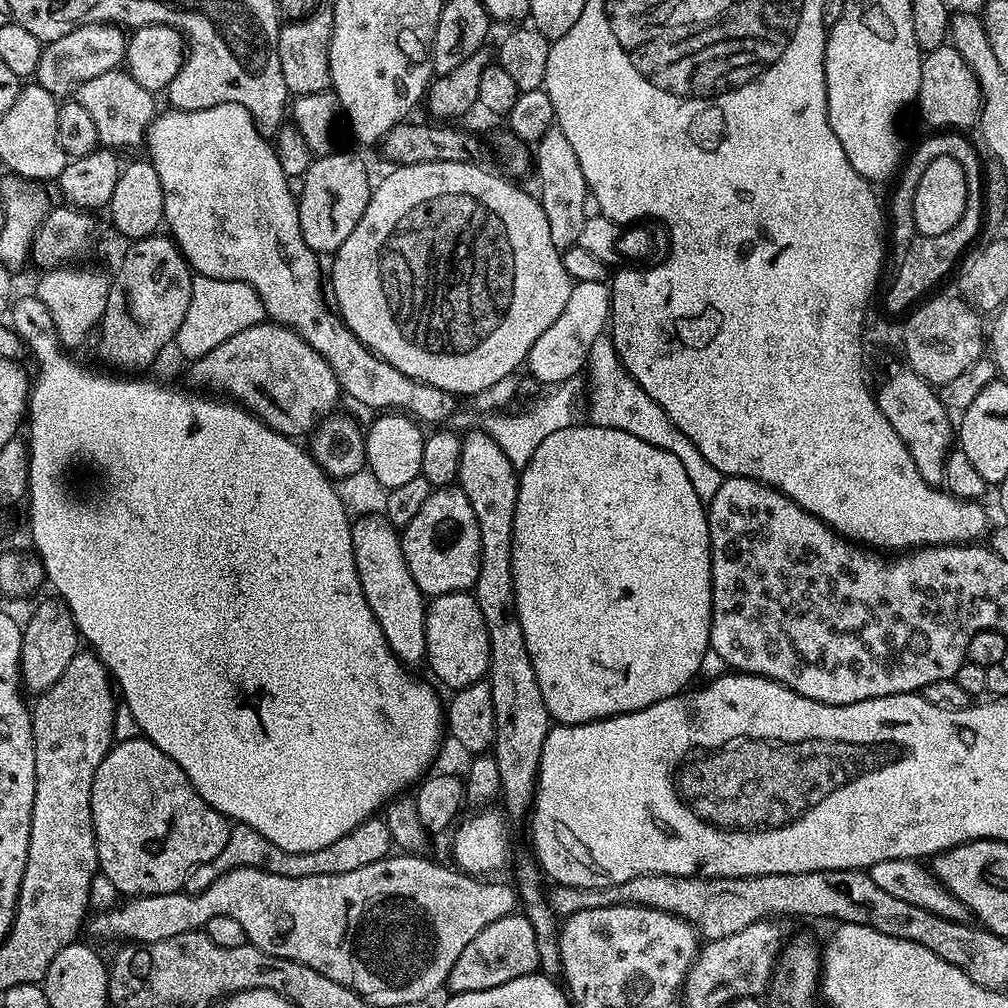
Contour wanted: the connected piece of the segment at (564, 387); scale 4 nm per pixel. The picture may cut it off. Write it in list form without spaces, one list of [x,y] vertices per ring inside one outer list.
[[[577,378],[555,385],[551,390],[545,392],[548,393],[532,402],[537,402],[537,404],[530,405],[525,412],[520,412],[517,416],[492,414],[485,419],[488,421],[482,424],[483,431],[487,432],[490,438],[494,438],[494,442],[498,442],[498,446],[502,446],[502,454],[506,454],[506,458],[510,458],[510,462],[518,470],[528,465],[530,458],[534,458],[534,450],[538,450],[538,446],[549,434],[554,434],[558,430],[566,430],[577,423],[576,407],[580,404],[580,395],[583,392],[585,395],[586,384],[583,379]]]

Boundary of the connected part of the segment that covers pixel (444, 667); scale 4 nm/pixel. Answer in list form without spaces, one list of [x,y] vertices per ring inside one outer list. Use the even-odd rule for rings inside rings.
[[[471,591],[451,592],[431,597],[424,609],[426,618],[426,664],[451,690],[459,690],[485,679],[490,662],[490,638],[486,634],[486,618],[478,610]]]

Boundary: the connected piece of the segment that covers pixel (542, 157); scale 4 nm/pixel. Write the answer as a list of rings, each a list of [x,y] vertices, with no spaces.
[[[554,126],[546,130],[534,145],[534,172],[535,168],[536,180],[540,183],[538,199],[542,210],[546,210],[546,223],[550,225],[550,242],[561,250],[573,248],[578,244],[578,234],[582,234],[582,222],[586,222],[584,204],[589,190],[582,166],[578,166],[578,157],[560,128]]]

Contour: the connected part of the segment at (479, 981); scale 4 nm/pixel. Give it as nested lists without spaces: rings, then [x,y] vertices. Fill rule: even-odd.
[[[513,914],[498,918],[498,922],[490,922],[490,926],[486,926],[482,934],[478,934],[478,938],[474,938],[474,942],[462,950],[458,962],[454,962],[450,970],[446,988],[452,994],[490,990],[494,986],[502,986],[502,982],[529,976],[539,967],[538,938],[534,934],[534,926],[530,926],[527,916]]]

